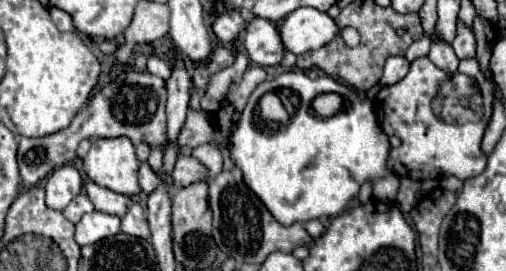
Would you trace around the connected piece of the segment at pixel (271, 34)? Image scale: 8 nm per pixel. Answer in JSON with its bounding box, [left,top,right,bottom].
[244,18,284,66]

